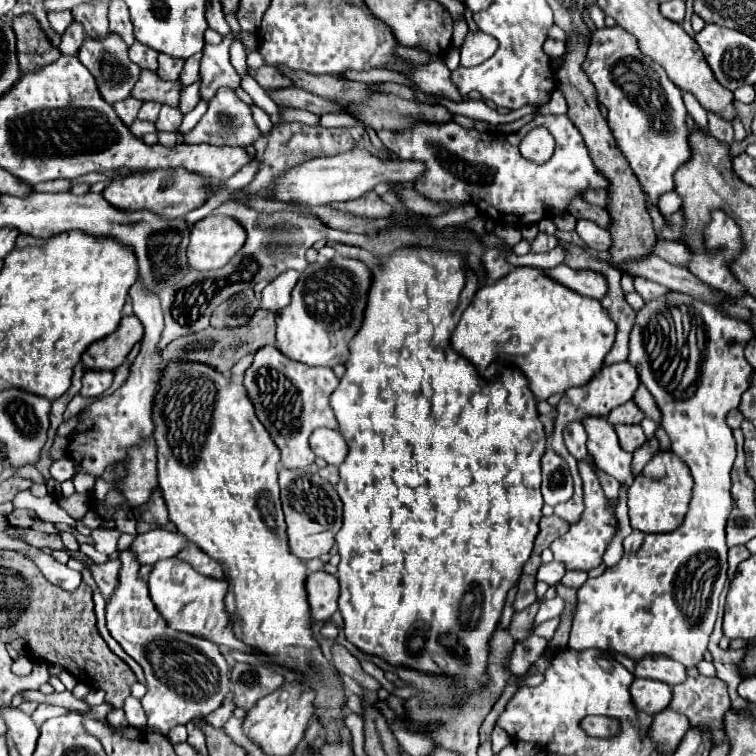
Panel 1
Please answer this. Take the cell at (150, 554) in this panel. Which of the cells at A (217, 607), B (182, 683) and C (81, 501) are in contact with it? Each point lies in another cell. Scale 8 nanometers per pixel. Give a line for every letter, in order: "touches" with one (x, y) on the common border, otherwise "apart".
A: touches (164, 558)
B: touches (134, 557)
C: apart

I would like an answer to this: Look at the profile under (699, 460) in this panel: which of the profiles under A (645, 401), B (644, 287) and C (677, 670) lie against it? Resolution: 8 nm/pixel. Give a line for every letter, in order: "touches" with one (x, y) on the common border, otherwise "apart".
A: touches (654, 400)
B: touches (656, 297)
C: touches (666, 656)

